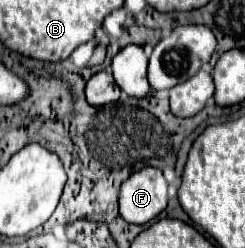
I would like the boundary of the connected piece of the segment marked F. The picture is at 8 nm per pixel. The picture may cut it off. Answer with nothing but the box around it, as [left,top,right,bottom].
[119,167,167,225]

